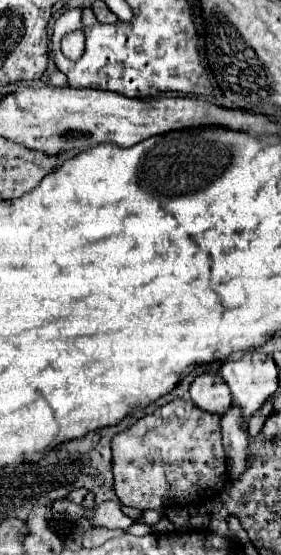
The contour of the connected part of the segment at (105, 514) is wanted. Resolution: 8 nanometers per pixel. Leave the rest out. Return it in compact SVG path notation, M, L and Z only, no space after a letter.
M102 502L98 504L92 512L88 512L88 522L92 526L100 526L100 528L120 528L120 530L126 530L134 520L128 518L122 510L120 510L120 504L118 502Z

